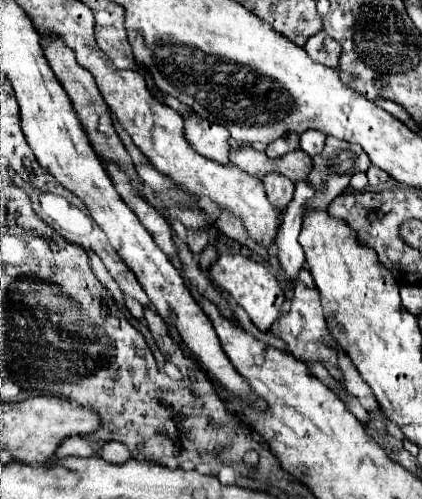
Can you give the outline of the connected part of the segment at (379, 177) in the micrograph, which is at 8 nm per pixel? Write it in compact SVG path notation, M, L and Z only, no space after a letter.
M373 165L367 169L367 177L369 177L371 187L377 187L377 185L381 185L381 183L385 183L389 179L389 175L385 171L381 171L379 167L373 167Z

